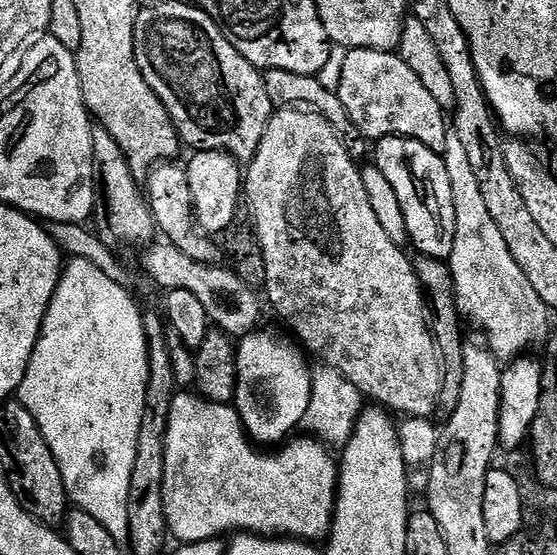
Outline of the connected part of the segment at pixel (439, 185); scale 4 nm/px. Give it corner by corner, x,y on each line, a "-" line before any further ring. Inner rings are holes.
402,135
376,140
375,147
375,165
399,196
403,218
407,221
409,243
417,246
416,250
422,255
448,260
455,245
455,201
451,201
451,182
442,156
427,149
427,145
405,139

